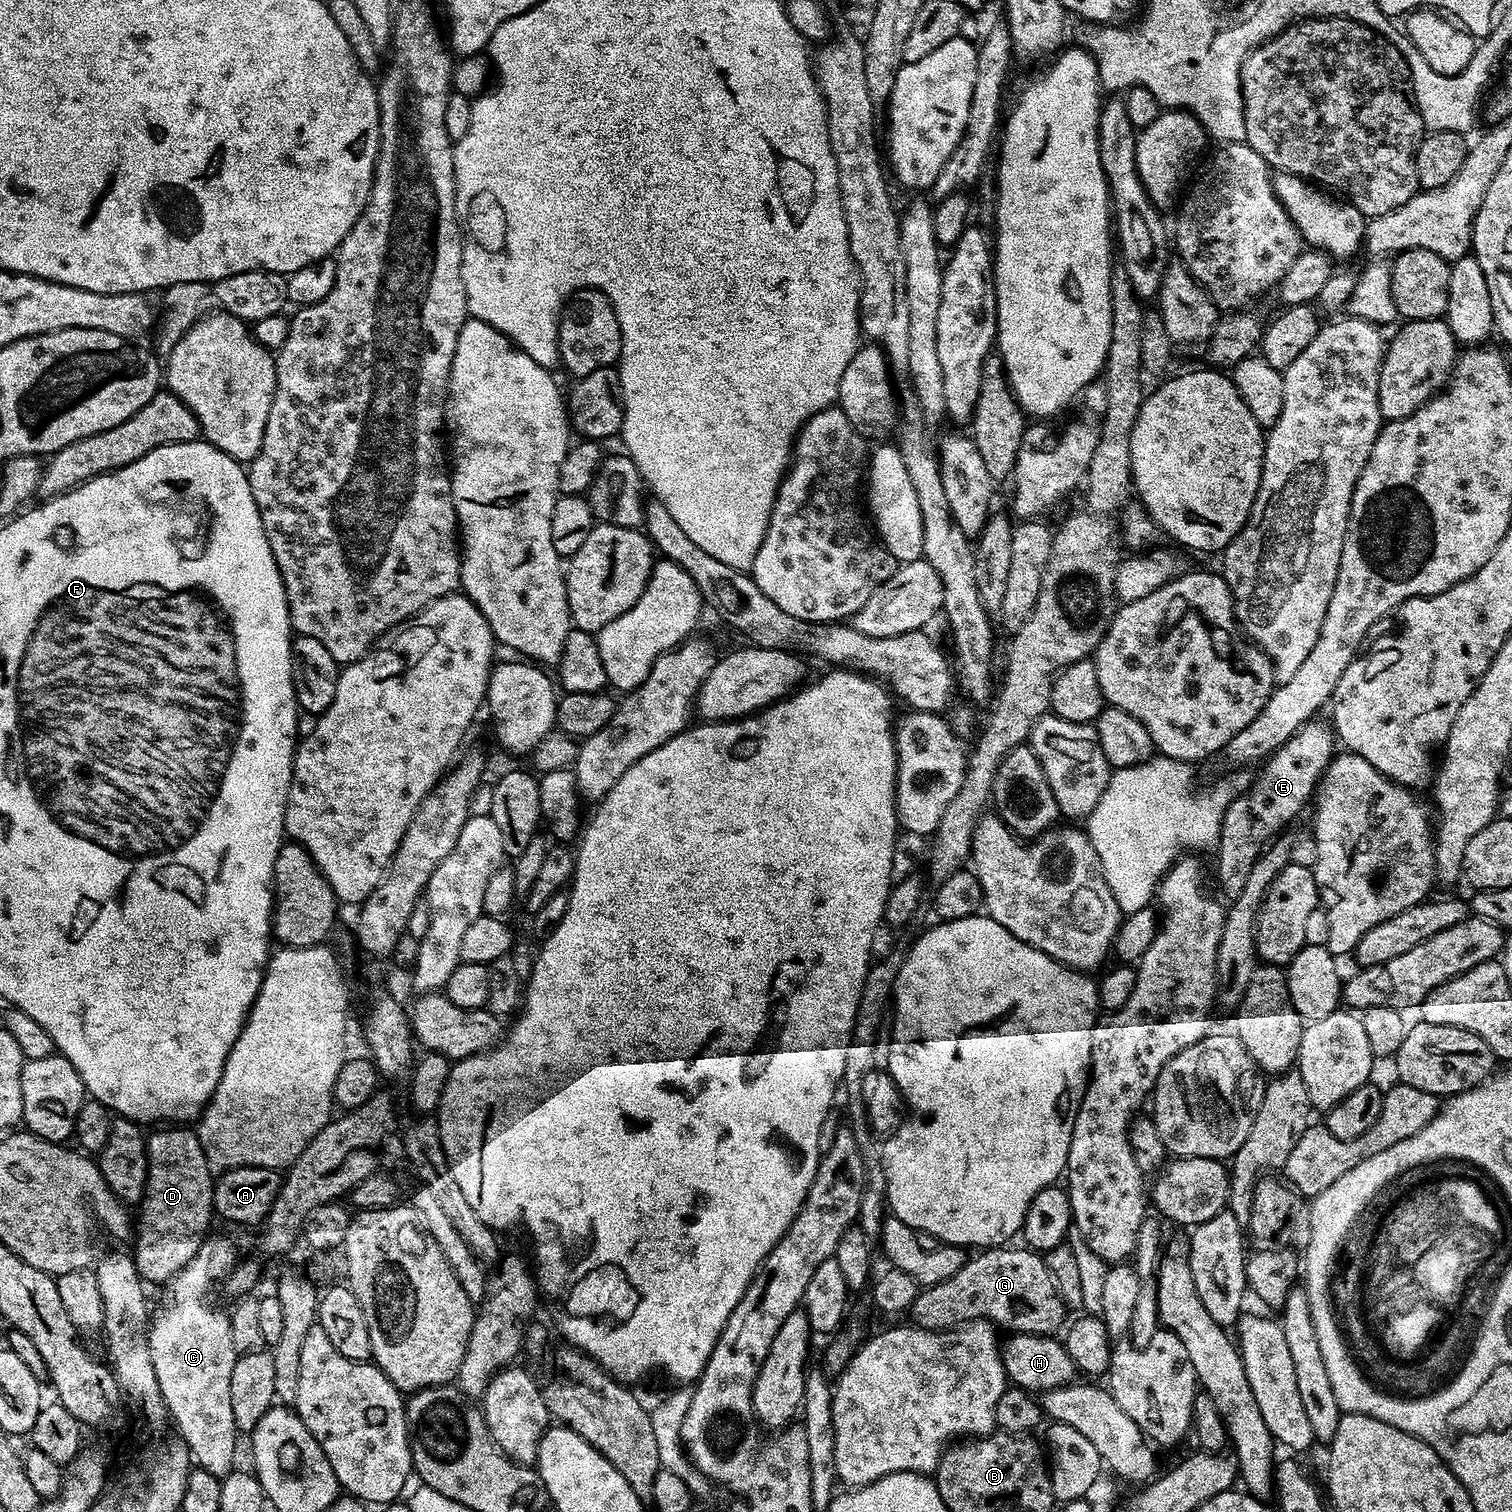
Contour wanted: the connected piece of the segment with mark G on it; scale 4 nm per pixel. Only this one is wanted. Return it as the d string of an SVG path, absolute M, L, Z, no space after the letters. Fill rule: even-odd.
M997 1246L977 1251L973 1255L976 1256L973 1260L972 1257L965 1259L962 1270L958 1270L958 1274L946 1278L946 1282L938 1282L934 1286L917 1291L916 1301L912 1303L910 1309L911 1323L917 1328L926 1328L930 1332L946 1332L965 1324L987 1322L997 1329L1005 1328L1005 1333L1008 1334L1025 1332L1035 1336L1051 1336L1059 1333L1066 1324L1066 1319L1064 1320L1066 1309L1045 1257L1039 1252L1033 1252L1027 1246L1012 1247Z

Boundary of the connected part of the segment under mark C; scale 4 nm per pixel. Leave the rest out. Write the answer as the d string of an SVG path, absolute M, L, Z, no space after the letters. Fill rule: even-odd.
M213 1235L211 1238L205 1239L203 1246L198 1250L198 1254L192 1259L183 1270L176 1275L172 1280L168 1281L164 1292L164 1305L155 1312L150 1320L150 1327L146 1333L148 1337L148 1349L152 1355L154 1362L154 1374L158 1374L158 1386L162 1390L162 1398L168 1407L168 1414L171 1423L176 1423L179 1439L184 1441L184 1445L188 1447L189 1452L192 1454L192 1459L199 1467L206 1469L210 1474L219 1476L221 1478L228 1475L233 1471L236 1460L236 1439L238 1433L234 1426L234 1410L230 1410L230 1374L234 1374L234 1362L236 1361L238 1353L234 1348L233 1335L231 1333L231 1318L227 1311L223 1312L222 1309L216 1305L216 1288L218 1292L218 1285L223 1281L224 1277L236 1267L238 1263L238 1255L236 1256L236 1248L228 1240L223 1240L222 1237Z

